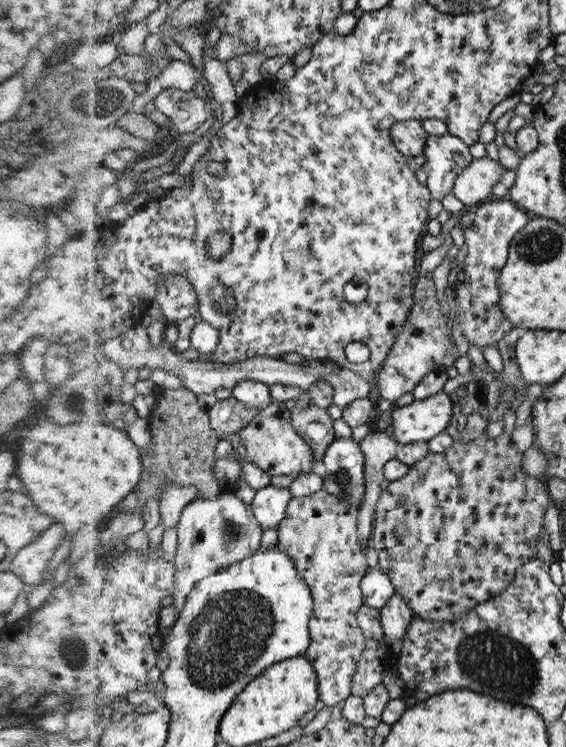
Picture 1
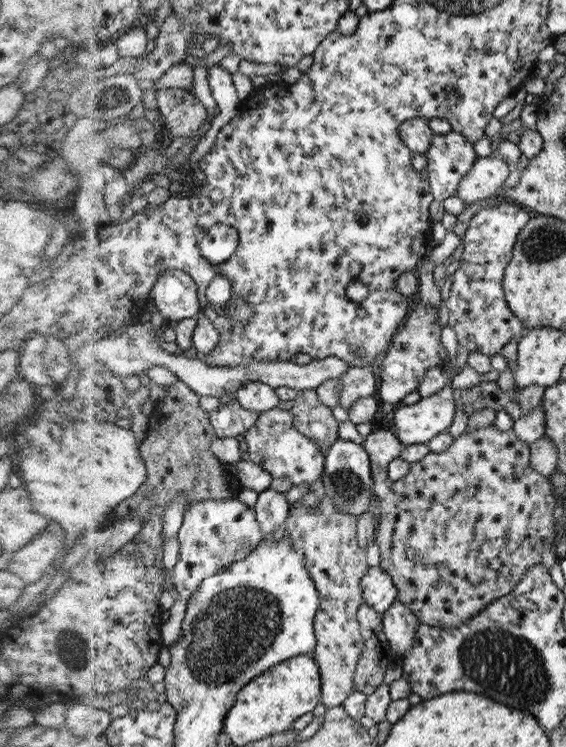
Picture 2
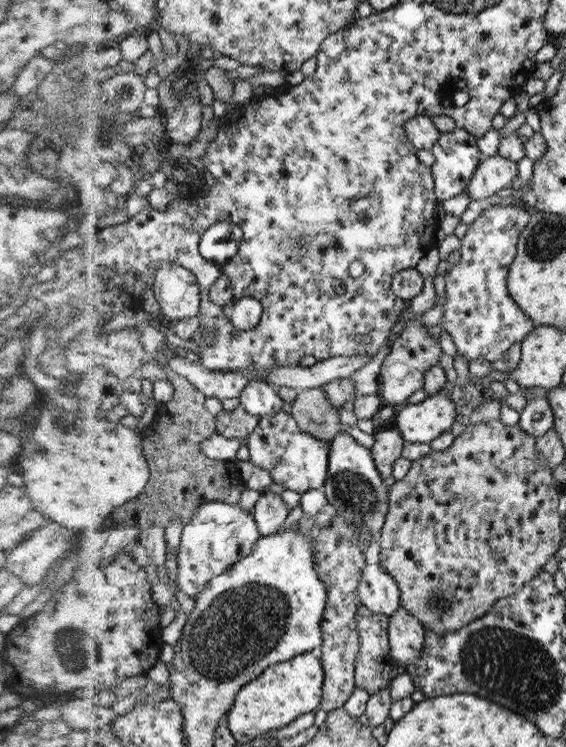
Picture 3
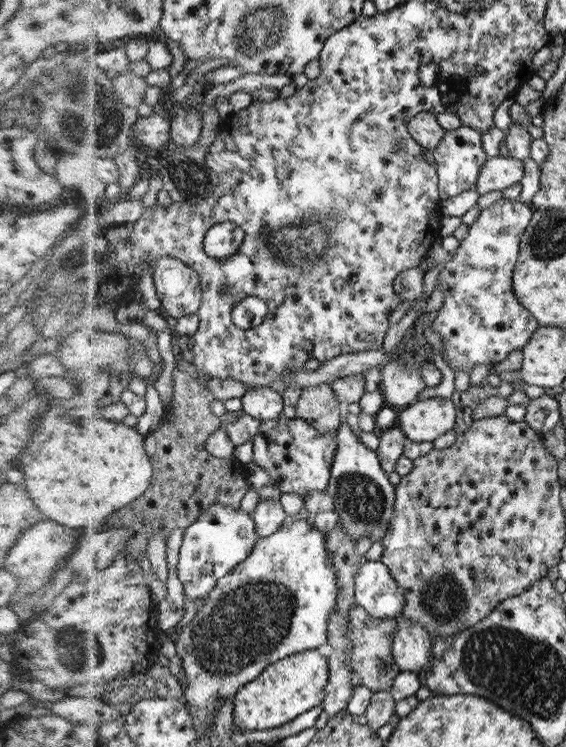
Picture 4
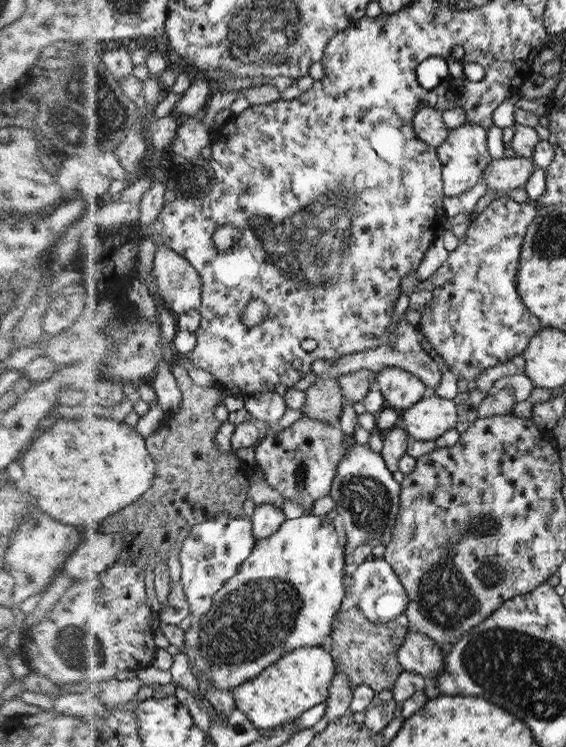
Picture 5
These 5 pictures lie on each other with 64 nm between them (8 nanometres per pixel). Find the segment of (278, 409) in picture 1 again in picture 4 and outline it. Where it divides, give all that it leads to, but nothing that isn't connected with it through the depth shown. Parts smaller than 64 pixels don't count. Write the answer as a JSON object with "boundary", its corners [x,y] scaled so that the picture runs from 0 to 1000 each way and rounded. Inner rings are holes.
{"boundary":[[[498,556],[491,562],[465,564],[459,581],[449,586],[449,617],[461,627],[470,627],[479,639],[477,649],[495,655],[498,661],[512,663],[530,661],[541,664],[555,660],[576,660],[581,657],[585,644],[588,643],[590,616],[595,609],[595,577],[583,580],[571,580],[558,572],[534,558],[507,561]]]}

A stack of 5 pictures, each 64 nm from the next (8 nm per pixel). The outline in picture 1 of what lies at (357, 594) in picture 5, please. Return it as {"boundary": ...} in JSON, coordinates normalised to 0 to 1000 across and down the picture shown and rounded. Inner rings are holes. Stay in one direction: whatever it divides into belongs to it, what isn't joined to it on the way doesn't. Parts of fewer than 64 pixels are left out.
{"boundary":[[[664,758],[645,768],[638,778],[638,793],[643,795],[643,811],[671,817],[687,807],[700,790],[693,774]]]}

